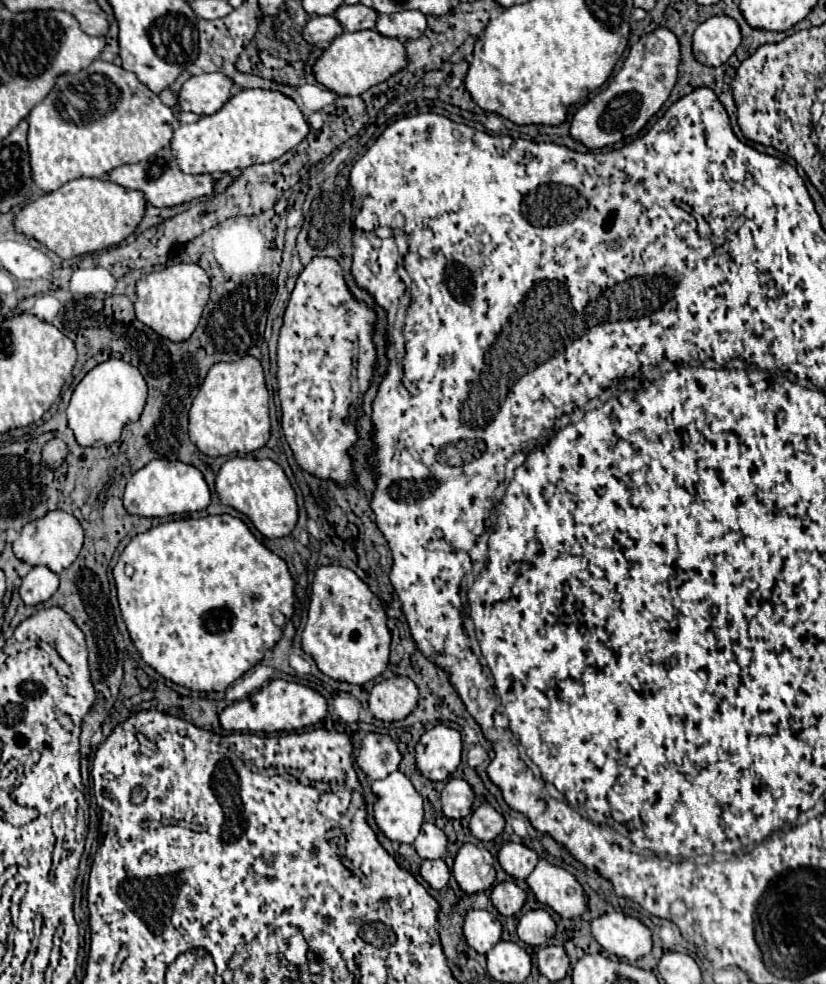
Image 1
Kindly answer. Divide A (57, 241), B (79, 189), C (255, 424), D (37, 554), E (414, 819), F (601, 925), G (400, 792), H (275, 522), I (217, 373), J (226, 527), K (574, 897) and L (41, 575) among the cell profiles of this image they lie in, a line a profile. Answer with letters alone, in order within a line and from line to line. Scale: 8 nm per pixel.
A B
C I
D
E G
F
H
J
K
L

